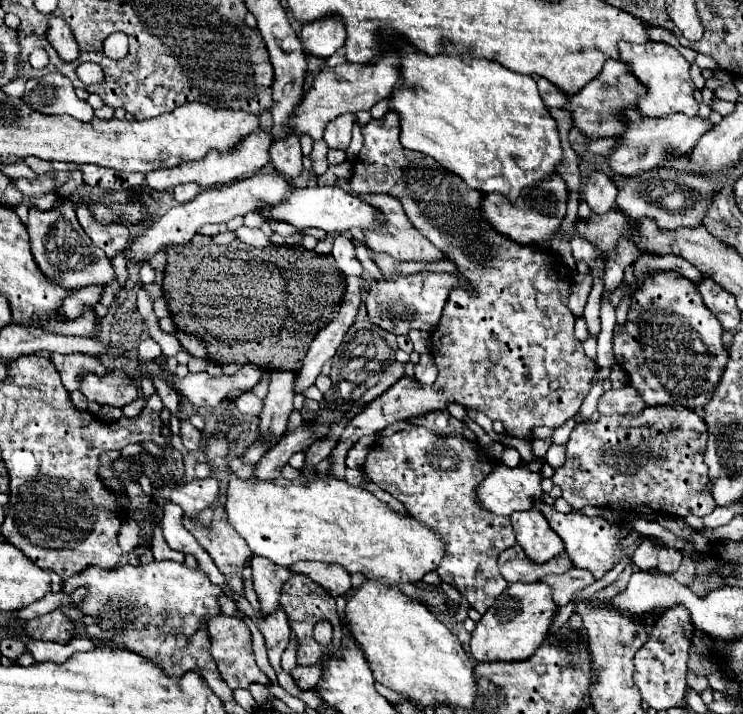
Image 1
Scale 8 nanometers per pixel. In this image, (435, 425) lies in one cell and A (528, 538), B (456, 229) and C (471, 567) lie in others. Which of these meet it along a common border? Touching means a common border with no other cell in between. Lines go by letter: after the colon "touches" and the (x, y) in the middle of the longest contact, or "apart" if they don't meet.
A: apart
B: touches (427, 413)
C: touches (432, 430)

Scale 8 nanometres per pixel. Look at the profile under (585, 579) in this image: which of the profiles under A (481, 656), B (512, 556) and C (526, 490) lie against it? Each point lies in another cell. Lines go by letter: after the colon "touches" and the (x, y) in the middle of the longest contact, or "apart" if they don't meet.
A: touches (551, 592)
B: touches (555, 573)
C: apart

